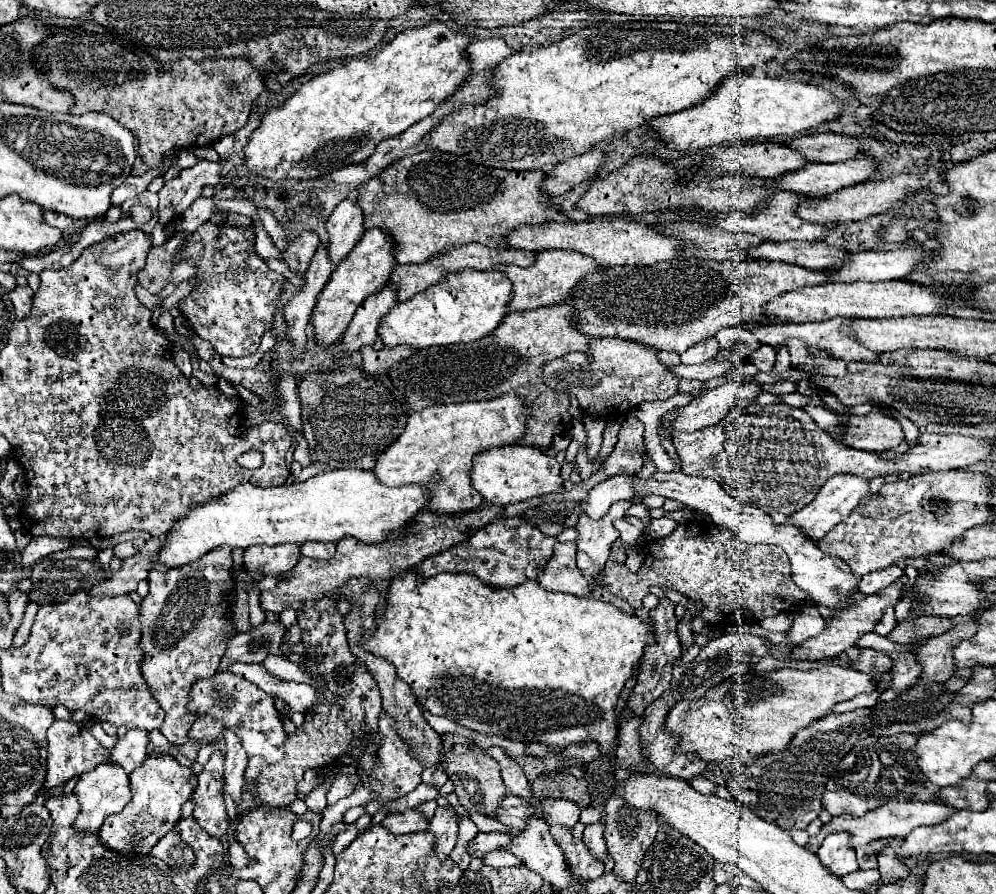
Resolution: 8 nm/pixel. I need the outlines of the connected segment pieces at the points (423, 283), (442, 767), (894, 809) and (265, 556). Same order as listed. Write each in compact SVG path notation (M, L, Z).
M466 244L466 246L452 248L450 252L446 252L442 256L436 256L436 258L428 260L426 264L406 264L406 266L398 264L394 268L394 272L390 274L390 280L394 284L398 284L398 300L406 302L414 294L418 294L418 292L446 280L446 276L462 272L466 268L470 268L470 270L494 270L498 264L516 264L516 266L528 268L534 260L536 260L536 252L528 252L528 250L516 250L516 248L500 250L500 248L488 248L484 244Z
M440 760L438 764L434 764L430 768L424 768L424 772L422 772L422 782L432 784L436 788L446 784L446 780L448 780L448 776L446 776L446 762L444 760Z
M904 800L904 802L886 802L882 806L878 806L876 810L870 810L866 812L864 816L850 816L850 814L842 814L842 816L834 816L832 822L824 824L822 832L818 836L812 836L808 846L810 846L810 852L816 852L820 842L832 834L832 832L840 832L840 830L846 830L852 834L852 848L858 848L858 846L864 846L868 842L874 842L874 840L880 840L880 838L906 838L916 826L922 826L922 824L938 824L938 822L944 822L946 818L950 818L954 812L958 812L956 808L950 808L946 806L942 800L930 800L930 802L922 802L922 800Z
M278 544L278 546L254 546L244 550L244 568L250 572L264 572L274 576L288 572L298 564L300 546L298 544Z

